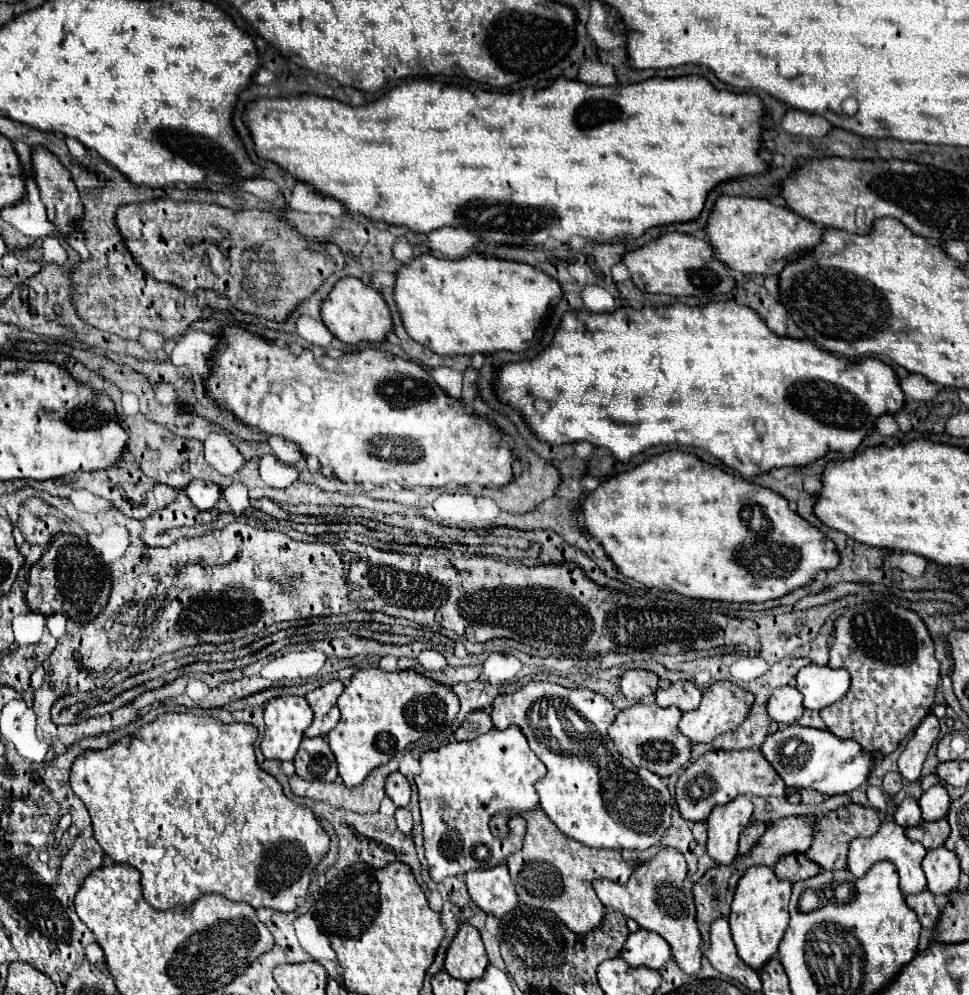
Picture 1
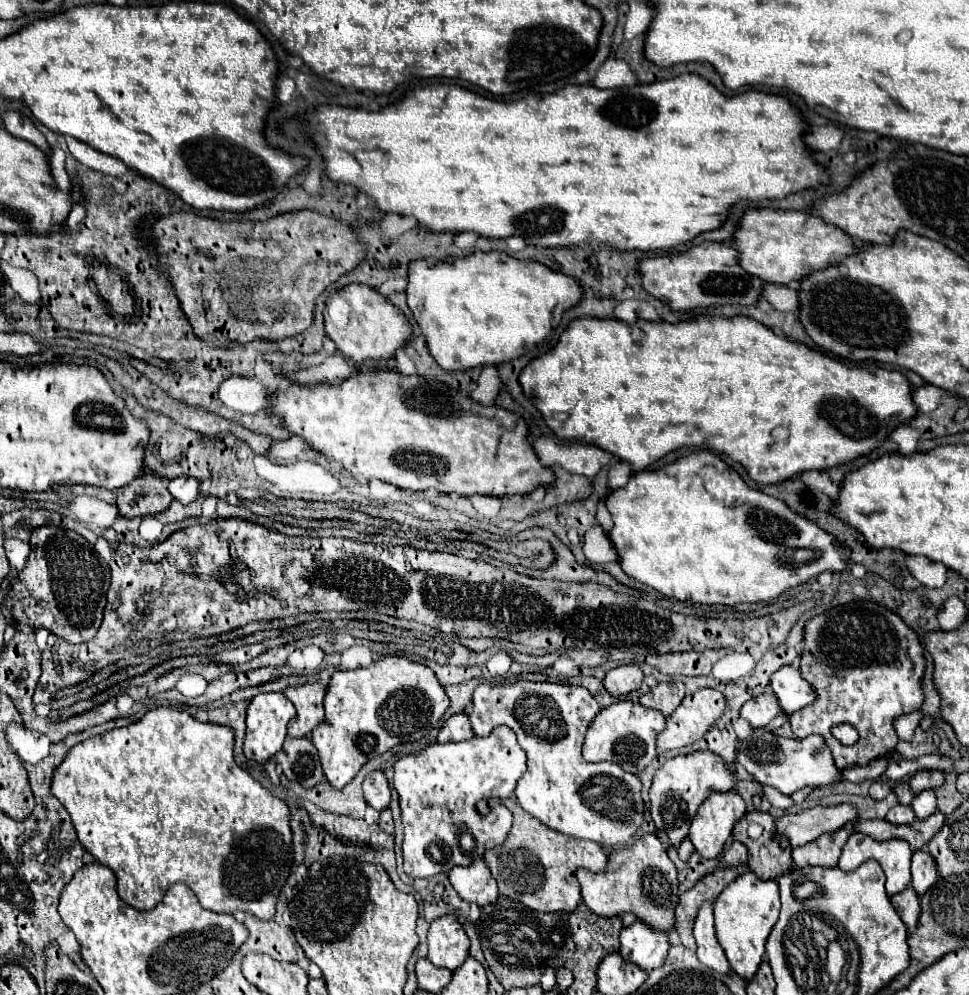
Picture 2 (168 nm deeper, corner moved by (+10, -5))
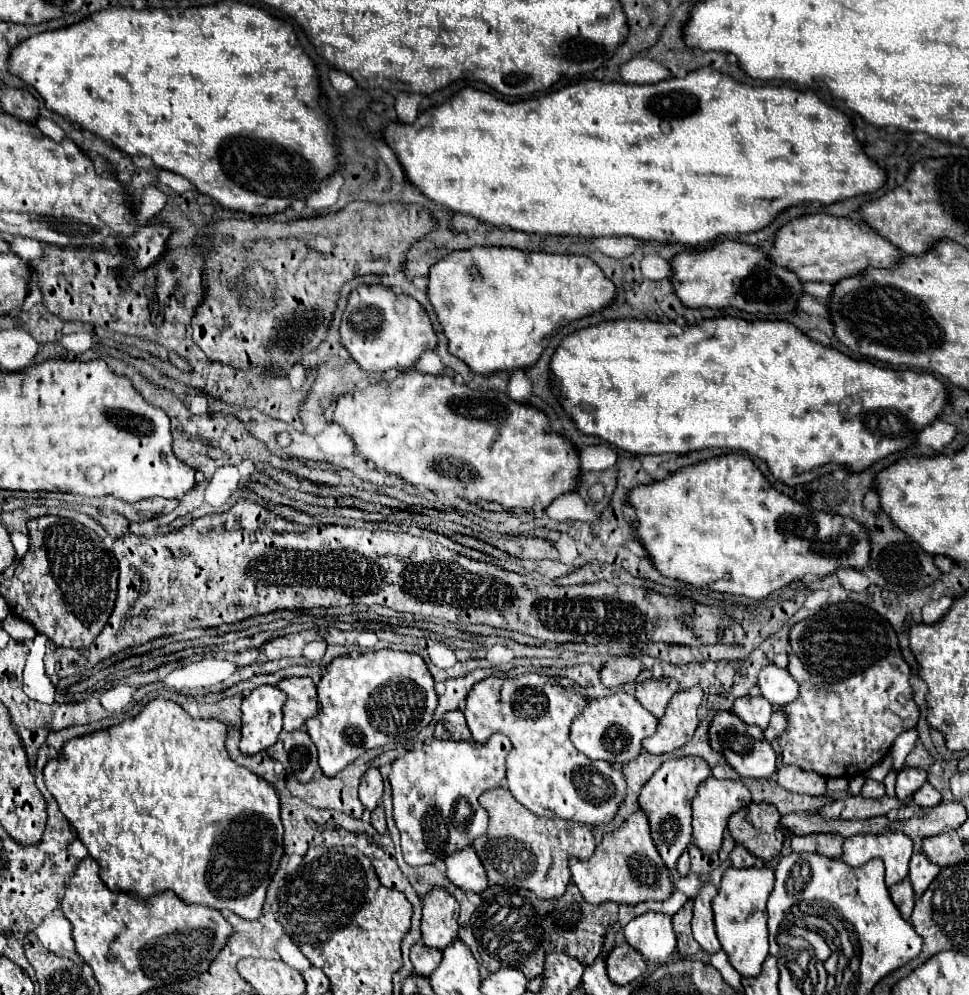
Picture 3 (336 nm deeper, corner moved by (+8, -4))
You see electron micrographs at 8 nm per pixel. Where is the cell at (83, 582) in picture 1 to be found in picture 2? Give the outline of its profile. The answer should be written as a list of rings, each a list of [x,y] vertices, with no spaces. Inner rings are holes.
[[[40,526],[32,532],[30,556],[8,592],[8,606],[20,626],[46,628],[58,638],[78,644],[90,640],[102,622],[110,568],[100,562],[94,546],[72,530]]]

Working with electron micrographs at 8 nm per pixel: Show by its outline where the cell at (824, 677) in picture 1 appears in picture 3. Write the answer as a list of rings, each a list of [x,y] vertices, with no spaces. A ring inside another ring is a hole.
[[[776,665],[764,667],[758,675],[756,685],[760,689],[760,695],[766,697],[774,707],[788,705],[790,701],[796,699],[796,693],[798,693],[798,685],[790,677],[790,673]]]

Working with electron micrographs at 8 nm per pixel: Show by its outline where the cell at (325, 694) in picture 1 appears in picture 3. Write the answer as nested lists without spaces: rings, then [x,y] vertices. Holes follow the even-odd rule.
[[[288,677],[278,683],[278,687],[286,693],[286,703],[282,707],[284,713],[284,731],[296,731],[304,727],[308,717],[314,717],[318,709],[316,685],[310,677]]]

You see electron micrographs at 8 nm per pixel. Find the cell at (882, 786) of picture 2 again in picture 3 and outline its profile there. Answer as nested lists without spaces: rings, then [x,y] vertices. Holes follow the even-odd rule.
[[[866,779],[860,795],[862,795],[862,797],[870,797],[870,799],[880,799],[880,797],[884,797],[884,783]]]

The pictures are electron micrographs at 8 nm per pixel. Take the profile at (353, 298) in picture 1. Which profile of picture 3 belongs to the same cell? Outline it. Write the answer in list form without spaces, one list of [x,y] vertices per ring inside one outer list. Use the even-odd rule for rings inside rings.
[[[360,285],[350,293],[340,337],[352,359],[370,373],[412,369],[424,351],[436,349],[438,345],[426,309],[414,297],[394,293],[386,285]]]

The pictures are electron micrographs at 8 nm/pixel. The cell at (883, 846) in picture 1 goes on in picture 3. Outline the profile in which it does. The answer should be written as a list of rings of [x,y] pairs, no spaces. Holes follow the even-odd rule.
[[[900,831],[880,833],[880,835],[854,835],[844,841],[842,859],[860,867],[870,859],[882,859],[886,865],[886,885],[900,883],[908,877],[908,861],[912,857],[912,839]]]

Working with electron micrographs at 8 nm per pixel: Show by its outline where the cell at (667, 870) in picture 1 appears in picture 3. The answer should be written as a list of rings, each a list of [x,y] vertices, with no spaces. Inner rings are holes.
[[[632,813],[618,829],[606,833],[602,843],[596,845],[590,859],[580,861],[570,857],[572,881],[580,889],[582,897],[600,905],[604,901],[628,903],[636,905],[640,901],[664,901],[672,893],[672,881],[668,877],[668,869],[660,861],[660,855],[652,843],[650,827],[644,813]]]

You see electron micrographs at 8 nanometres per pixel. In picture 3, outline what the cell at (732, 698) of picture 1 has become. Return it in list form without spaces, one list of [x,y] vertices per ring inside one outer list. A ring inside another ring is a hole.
[[[692,687],[686,691],[678,691],[664,711],[664,715],[658,719],[656,733],[652,737],[646,737],[642,747],[652,755],[664,755],[672,753],[680,747],[684,747],[698,725],[698,707],[702,703],[702,689]]]

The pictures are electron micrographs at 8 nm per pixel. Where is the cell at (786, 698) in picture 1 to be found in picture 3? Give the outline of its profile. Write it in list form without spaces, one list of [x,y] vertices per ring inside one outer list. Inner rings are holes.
[[[740,697],[734,703],[734,713],[748,725],[756,725],[762,731],[774,713],[774,707],[764,697]]]

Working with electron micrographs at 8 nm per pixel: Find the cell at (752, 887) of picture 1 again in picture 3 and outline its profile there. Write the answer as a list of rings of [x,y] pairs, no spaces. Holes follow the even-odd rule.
[[[728,867],[722,875],[720,889],[712,899],[716,935],[722,949],[728,953],[730,965],[742,977],[756,977],[762,969],[762,963],[768,955],[768,917],[766,917],[766,899],[772,893],[774,873],[768,867],[748,867],[736,869]]]

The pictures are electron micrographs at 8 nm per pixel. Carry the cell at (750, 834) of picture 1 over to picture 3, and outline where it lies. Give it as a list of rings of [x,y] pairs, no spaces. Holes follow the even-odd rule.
[[[736,845],[736,847],[732,849],[732,853],[730,853],[730,861],[732,861],[734,867],[742,869],[742,867],[754,867],[758,859],[756,859],[748,849],[744,849],[742,845]]]

